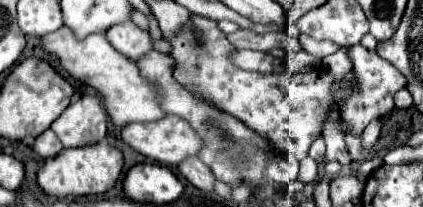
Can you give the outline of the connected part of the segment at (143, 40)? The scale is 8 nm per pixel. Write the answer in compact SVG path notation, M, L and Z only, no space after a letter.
M125 22L119 26L113 26L105 32L105 38L111 42L111 46L121 52L127 58L133 58L135 62L143 58L143 54L153 50L151 38L147 32L141 32L133 22Z

